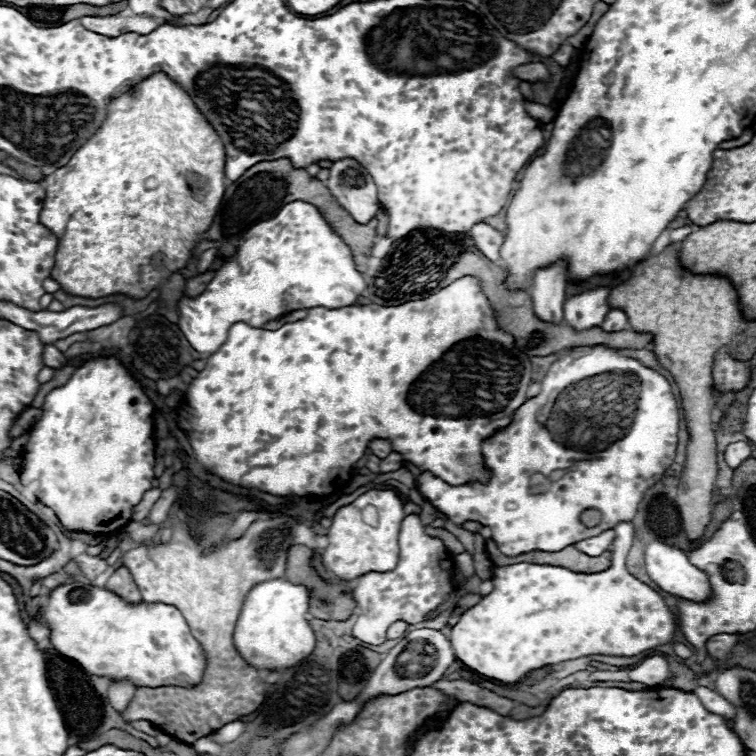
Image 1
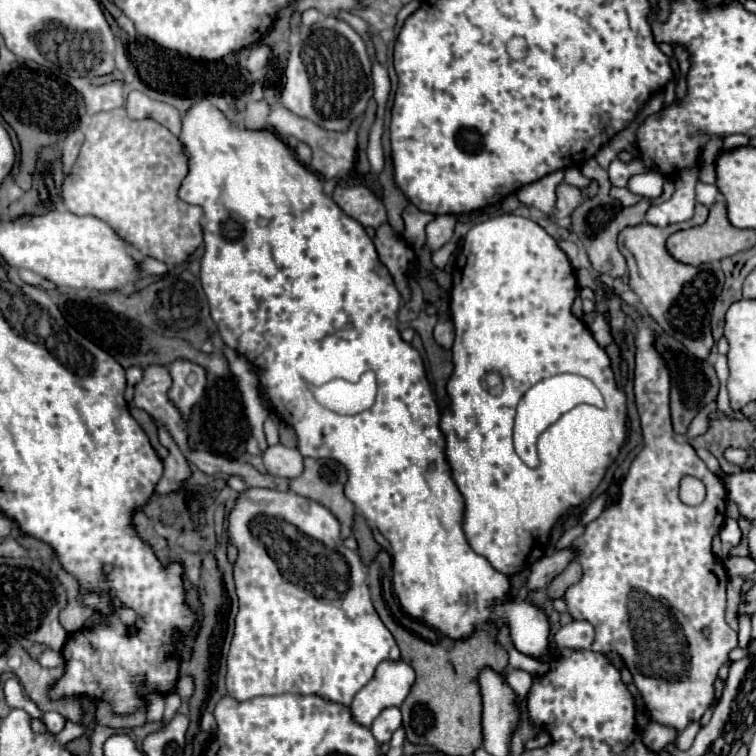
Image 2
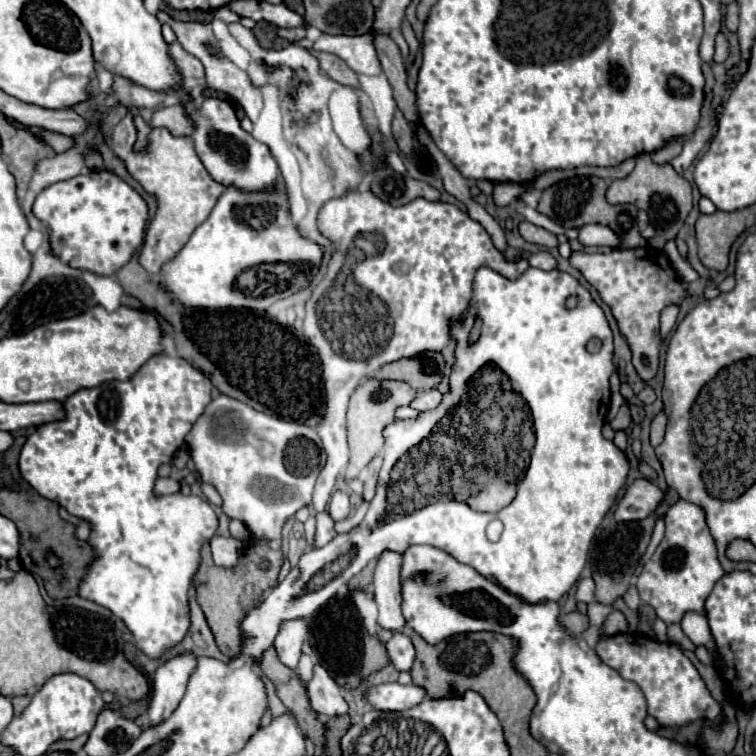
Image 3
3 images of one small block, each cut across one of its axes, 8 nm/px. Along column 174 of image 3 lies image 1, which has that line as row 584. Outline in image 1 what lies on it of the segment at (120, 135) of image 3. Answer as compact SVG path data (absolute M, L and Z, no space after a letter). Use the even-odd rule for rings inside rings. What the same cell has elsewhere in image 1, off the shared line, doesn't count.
M176 502L168 514L168 518L174 522L172 524L172 538L168 544L140 544L138 548L132 548L124 554L124 566L128 568L128 572L132 574L136 586L140 588L142 600L144 602L164 602L170 606L176 606L182 616L186 618L192 636L202 644L206 658L208 658L208 666L204 672L202 682L190 690L190 688L180 688L180 686L160 686L160 688L136 688L134 700L130 702L128 710L122 714L122 718L126 722L134 722L134 720L148 720L154 726L158 726L160 730L168 732L170 736L194 744L198 738L208 736L210 732L220 730L224 724L238 720L240 716L246 716L250 712L254 712L266 696L266 686L258 676L258 670L254 666L250 666L234 648L232 642L232 634L234 634L234 626L236 620L240 616L244 598L248 594L248 590L252 586L256 586L258 582L264 580L272 580L272 578L282 578L286 572L286 556L288 556L288 532L292 526L300 524L296 518L292 516L278 516L278 518L270 518L270 520L256 520L250 524L250 528L236 540L228 540L224 542L224 534L218 530L204 530L208 528L208 524L222 524L216 522L214 516L204 518L198 514L184 514L184 506L180 502ZM190 518L194 518L194 522L190 522ZM196 524L202 526L202 530L192 530L192 526ZM214 546L216 548L210 554L204 554L206 548ZM184 702L188 702L194 708L166 708L166 706L182 706ZM174 722L190 722L190 724L174 724Z

